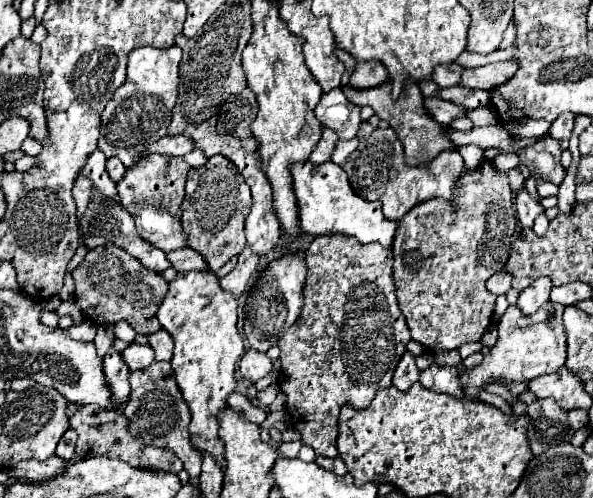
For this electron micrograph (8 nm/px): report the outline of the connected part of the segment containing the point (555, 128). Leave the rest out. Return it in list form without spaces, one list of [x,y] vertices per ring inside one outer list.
[[[572,112],[560,114],[560,116],[552,122],[548,134],[550,134],[552,138],[556,138],[556,140],[562,140],[562,138],[568,140],[568,138],[572,136],[572,130],[574,130],[574,120],[576,120],[576,114],[572,114]]]

